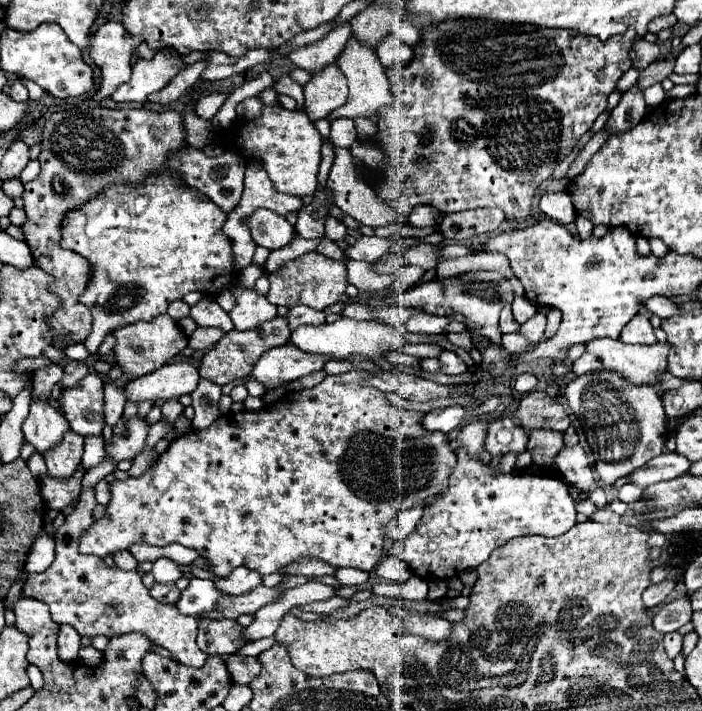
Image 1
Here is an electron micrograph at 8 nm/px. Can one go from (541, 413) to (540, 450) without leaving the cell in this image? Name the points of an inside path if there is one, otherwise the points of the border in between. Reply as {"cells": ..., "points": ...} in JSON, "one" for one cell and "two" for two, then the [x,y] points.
{"cells":"two","points":[[528,434],[533,433],[535,430],[538,429],[563,432]]}

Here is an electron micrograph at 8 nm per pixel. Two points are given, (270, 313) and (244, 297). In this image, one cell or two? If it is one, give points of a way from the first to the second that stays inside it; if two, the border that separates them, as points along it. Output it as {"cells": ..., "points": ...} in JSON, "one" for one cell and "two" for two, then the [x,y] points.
{"cells":"one","points":[[255,309]]}

